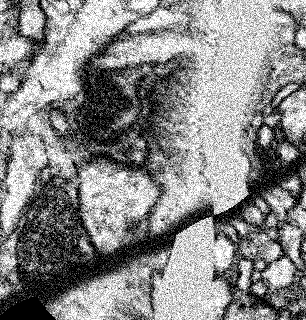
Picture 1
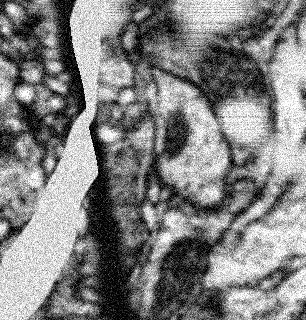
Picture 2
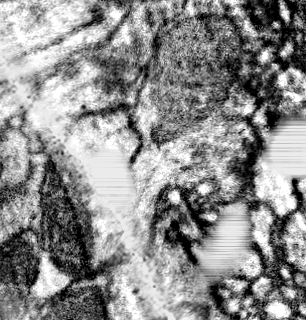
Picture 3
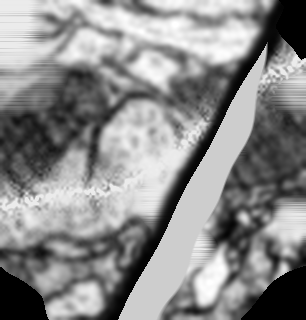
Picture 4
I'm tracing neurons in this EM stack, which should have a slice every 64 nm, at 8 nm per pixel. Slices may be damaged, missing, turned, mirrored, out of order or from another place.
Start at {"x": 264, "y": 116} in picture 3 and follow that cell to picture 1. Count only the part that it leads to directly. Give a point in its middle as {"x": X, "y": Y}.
{"x": 266, "y": 134}

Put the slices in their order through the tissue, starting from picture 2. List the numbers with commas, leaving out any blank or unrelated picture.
2, 1, 4, 3

